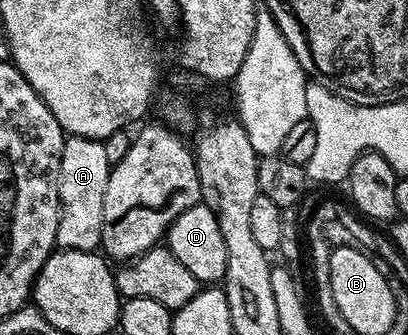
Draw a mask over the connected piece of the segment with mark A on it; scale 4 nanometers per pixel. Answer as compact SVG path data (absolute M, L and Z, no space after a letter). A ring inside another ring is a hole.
M67 135L60 162L60 178L58 179L58 202L62 213L58 219L56 238L59 249L95 251L102 243L102 223L104 222L104 190L108 190L108 178L112 165L108 162L108 153L102 141Z

